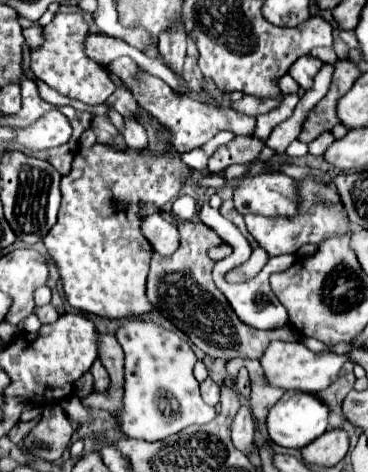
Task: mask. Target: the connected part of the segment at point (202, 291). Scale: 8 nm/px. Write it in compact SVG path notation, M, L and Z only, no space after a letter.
M165 214L165 218L179 228L181 246L173 256L167 256L167 258L159 256L157 252L153 254L151 272L147 278L147 300L171 324L175 324L177 328L181 324L181 332L187 334L189 340L197 348L201 348L201 352L213 358L225 358L225 360L261 358L269 342L281 336L283 340L301 338L293 326L283 326L279 330L255 330L243 324L233 312L233 308L229 306L227 298L217 290L211 276L215 262L209 258L209 250L223 244L223 240L203 222L179 222L171 214Z

